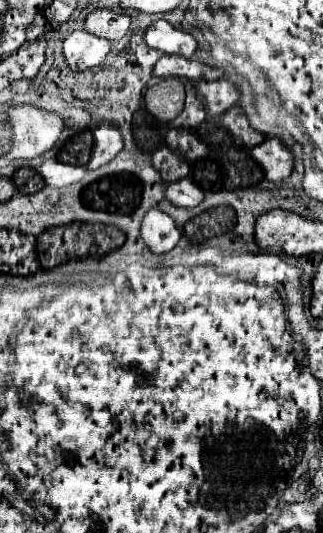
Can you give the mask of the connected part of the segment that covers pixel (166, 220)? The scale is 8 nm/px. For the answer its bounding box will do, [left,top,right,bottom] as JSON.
[141,209,179,255]

